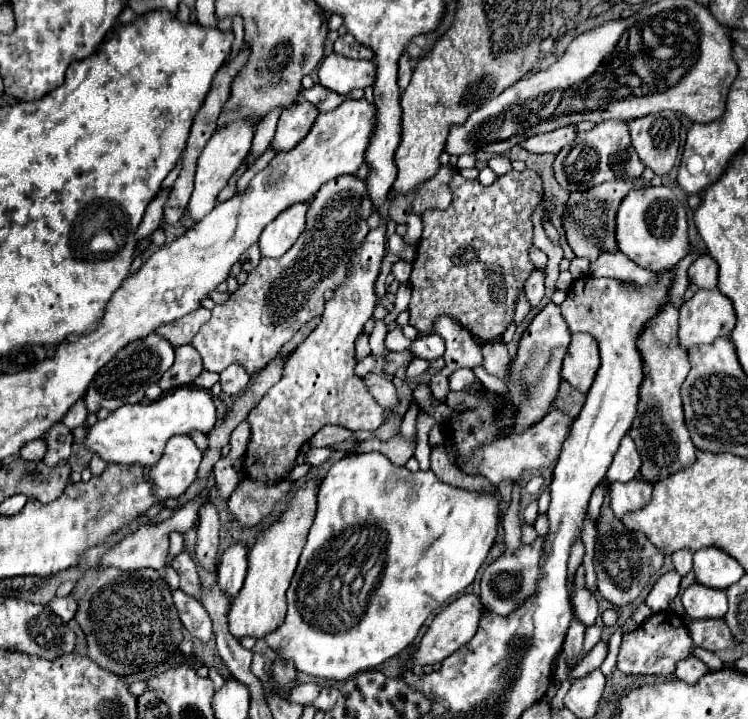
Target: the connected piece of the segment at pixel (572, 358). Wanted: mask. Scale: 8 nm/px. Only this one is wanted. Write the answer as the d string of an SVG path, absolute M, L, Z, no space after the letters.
M572 334L568 354L562 366L562 378L568 380L576 390L586 392L600 366L598 346L590 334Z

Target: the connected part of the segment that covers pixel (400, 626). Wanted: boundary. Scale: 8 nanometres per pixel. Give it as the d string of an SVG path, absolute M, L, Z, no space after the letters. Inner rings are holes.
M350 454L338 462L334 462L328 470L328 474L324 476L322 484L320 484L320 490L318 490L318 508L316 508L316 516L314 516L314 522L312 522L312 528L308 532L308 542L302 550L302 556L300 556L300 562L298 562L298 568L294 572L294 578L290 582L290 588L286 592L286 598L288 598L288 612L286 612L286 620L284 624L274 630L272 634L268 634L266 642L268 646L284 660L284 662L292 662L294 668L298 672L304 672L304 674L310 674L310 676L320 676L320 678L328 678L328 680L346 680L346 678L352 678L356 676L358 672L364 672L364 670L370 670L378 664L382 664L384 660L396 656L398 652L402 652L416 636L418 636L418 630L420 626L426 622L426 618L438 610L450 596L456 596L460 594L476 576L478 568L482 566L482 562L486 560L488 556L488 550L490 546L494 544L494 538L496 538L496 526L498 526L498 506L500 506L500 496L498 494L492 494L492 496L486 496L486 494L472 494L472 492L466 492L466 490L460 490L460 488L454 488L450 484L444 484L436 478L436 474L432 470L428 472L410 472L406 468L396 468L388 462L388 458L384 458L382 454ZM372 528L378 528L378 530L384 530L386 532L386 554L384 554L384 538L380 538L380 534L376 534L376 530ZM378 562L378 566L384 566L382 568L382 574L378 578L378 584L372 592L372 598L370 598L370 604L364 604L364 600L360 602L358 598L358 584L362 588L362 582L364 582L364 574ZM352 604L352 610L356 612L356 620L358 624L352 626L352 610L348 610L348 628L342 630L342 614L346 608L350 608Z

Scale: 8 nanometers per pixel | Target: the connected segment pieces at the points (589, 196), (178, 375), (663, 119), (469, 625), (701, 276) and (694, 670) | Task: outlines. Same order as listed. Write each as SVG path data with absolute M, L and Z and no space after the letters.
M642 178L632 182L616 180L616 182L600 184L586 192L570 194L570 200L564 212L564 226L566 226L564 230L566 230L568 244L576 256L596 260L598 250L616 250L616 240L612 238L612 222L616 216L616 206L620 206L620 198L624 198L624 194L628 194L635 186L642 186L642 184L646 184Z
M190 344L178 346L174 352L176 352L174 364L170 366L168 372L164 372L164 376L162 376L160 382L158 382L158 386L160 386L164 392L170 392L170 390L174 390L174 388L192 384L192 382L200 376L200 372L204 370L202 358L200 358L200 354L194 350L194 346L190 346Z
M658 112L628 120L626 124L632 136L632 146L636 148L644 166L652 168L654 174L668 174L678 158L678 116L674 112Z
M464 594L460 598L456 598L452 604L448 604L430 624L430 628L426 630L426 634L422 636L422 642L420 642L420 648L418 652L414 654L414 658L408 662L408 666L414 666L414 664L420 664L420 666L432 666L436 662L442 662L444 658L448 658L450 654L454 654L458 648L462 648L464 644L468 644L476 630L478 630L478 622L482 618L482 602L476 594Z
M702 254L688 268L688 280L692 284L696 284L698 288L706 288L706 290L716 288L716 284L718 284L718 266L716 266L716 262L708 254Z
M688 658L688 660L680 662L680 666L676 668L676 678L686 684L696 684L708 672L712 672L712 670L704 662L700 662L698 658Z

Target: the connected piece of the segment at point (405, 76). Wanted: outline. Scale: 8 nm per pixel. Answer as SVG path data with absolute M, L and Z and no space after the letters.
M404 52L402 58L400 58L400 70L398 70L398 86L400 90L404 90L410 82L410 76L412 76L412 66L410 66L410 56Z

